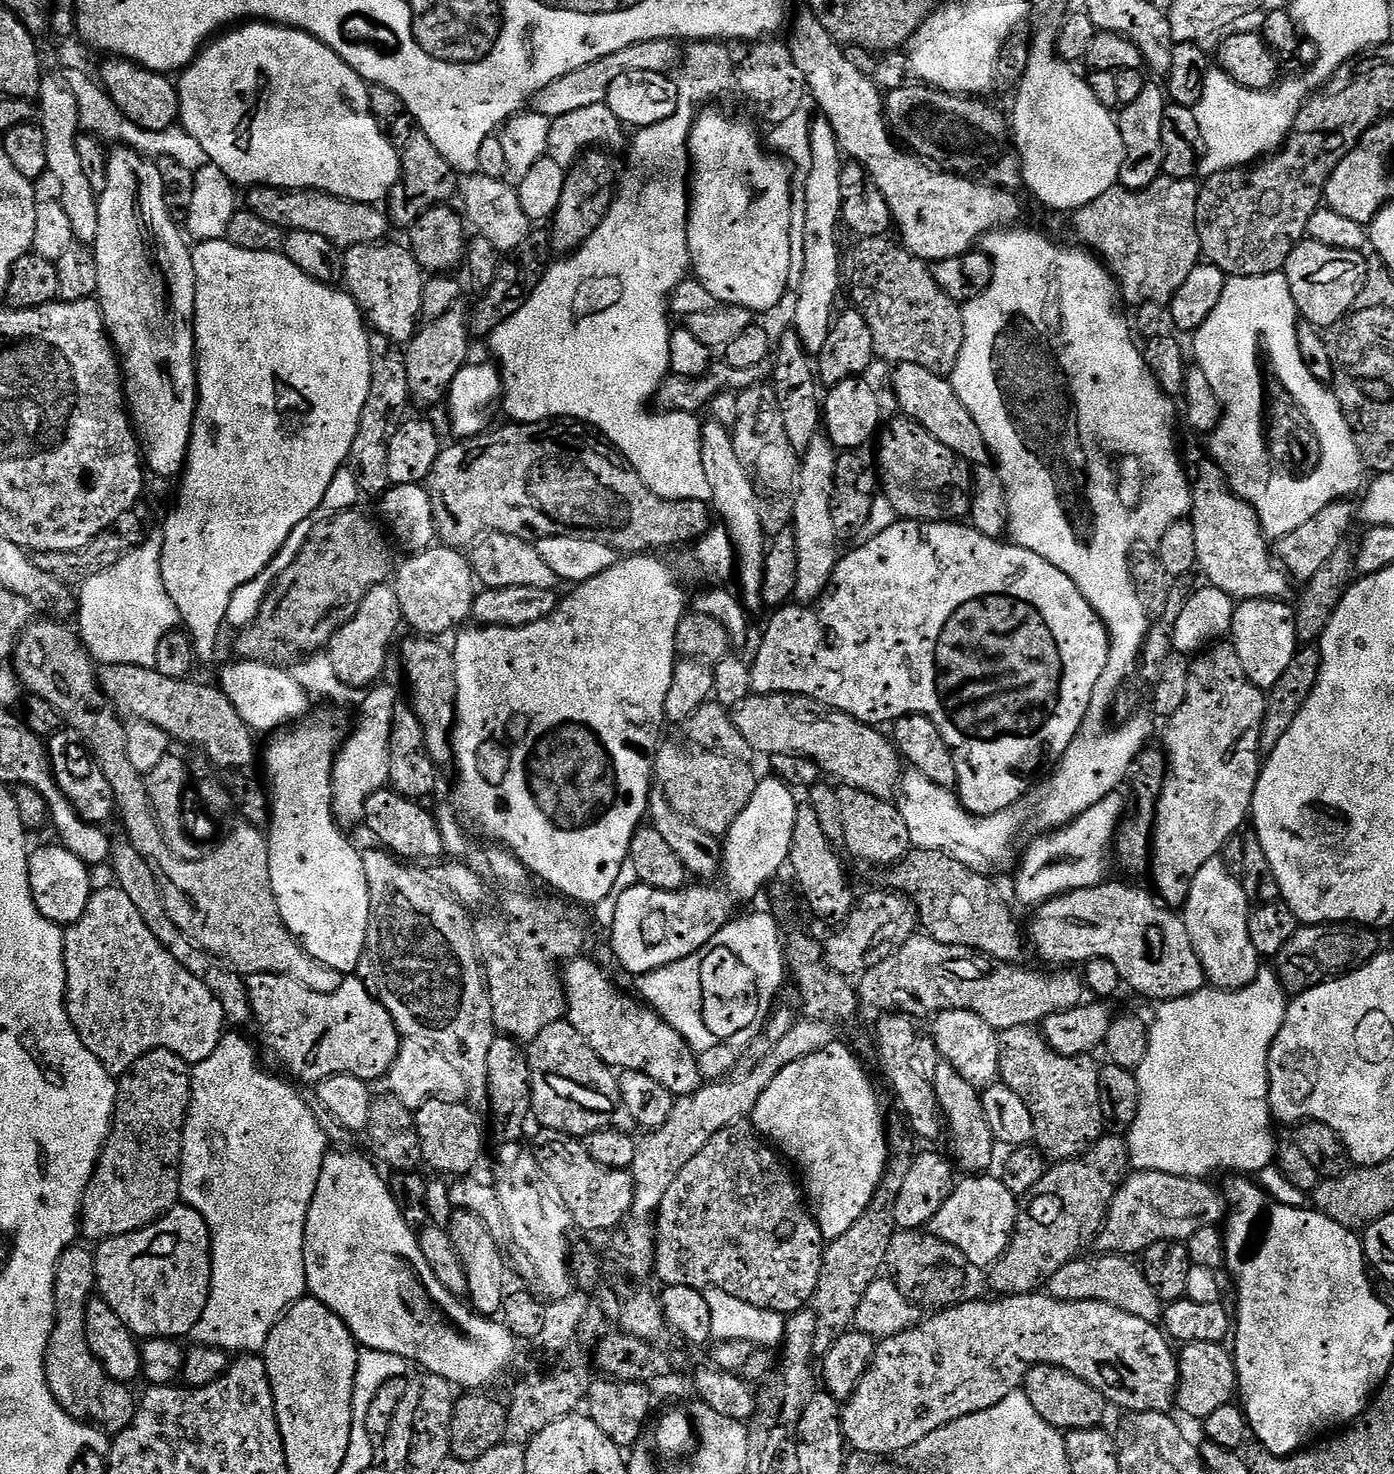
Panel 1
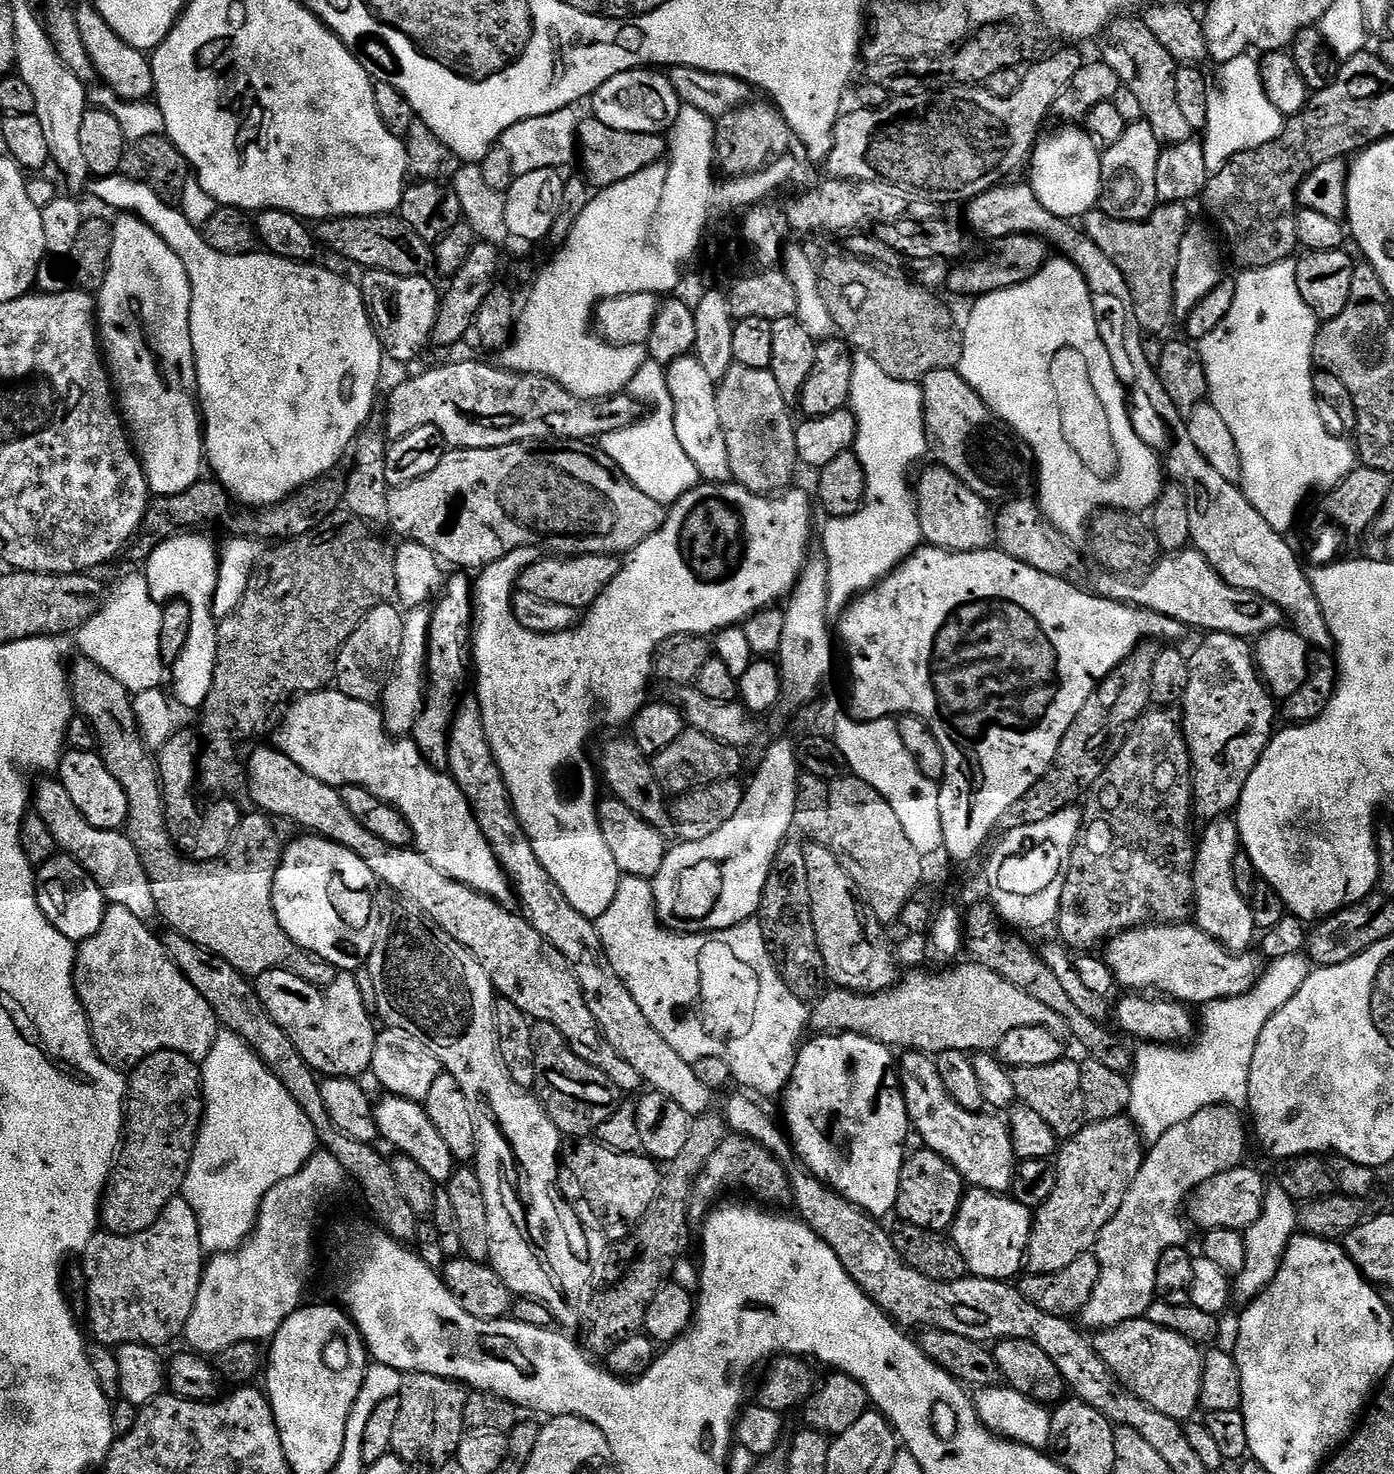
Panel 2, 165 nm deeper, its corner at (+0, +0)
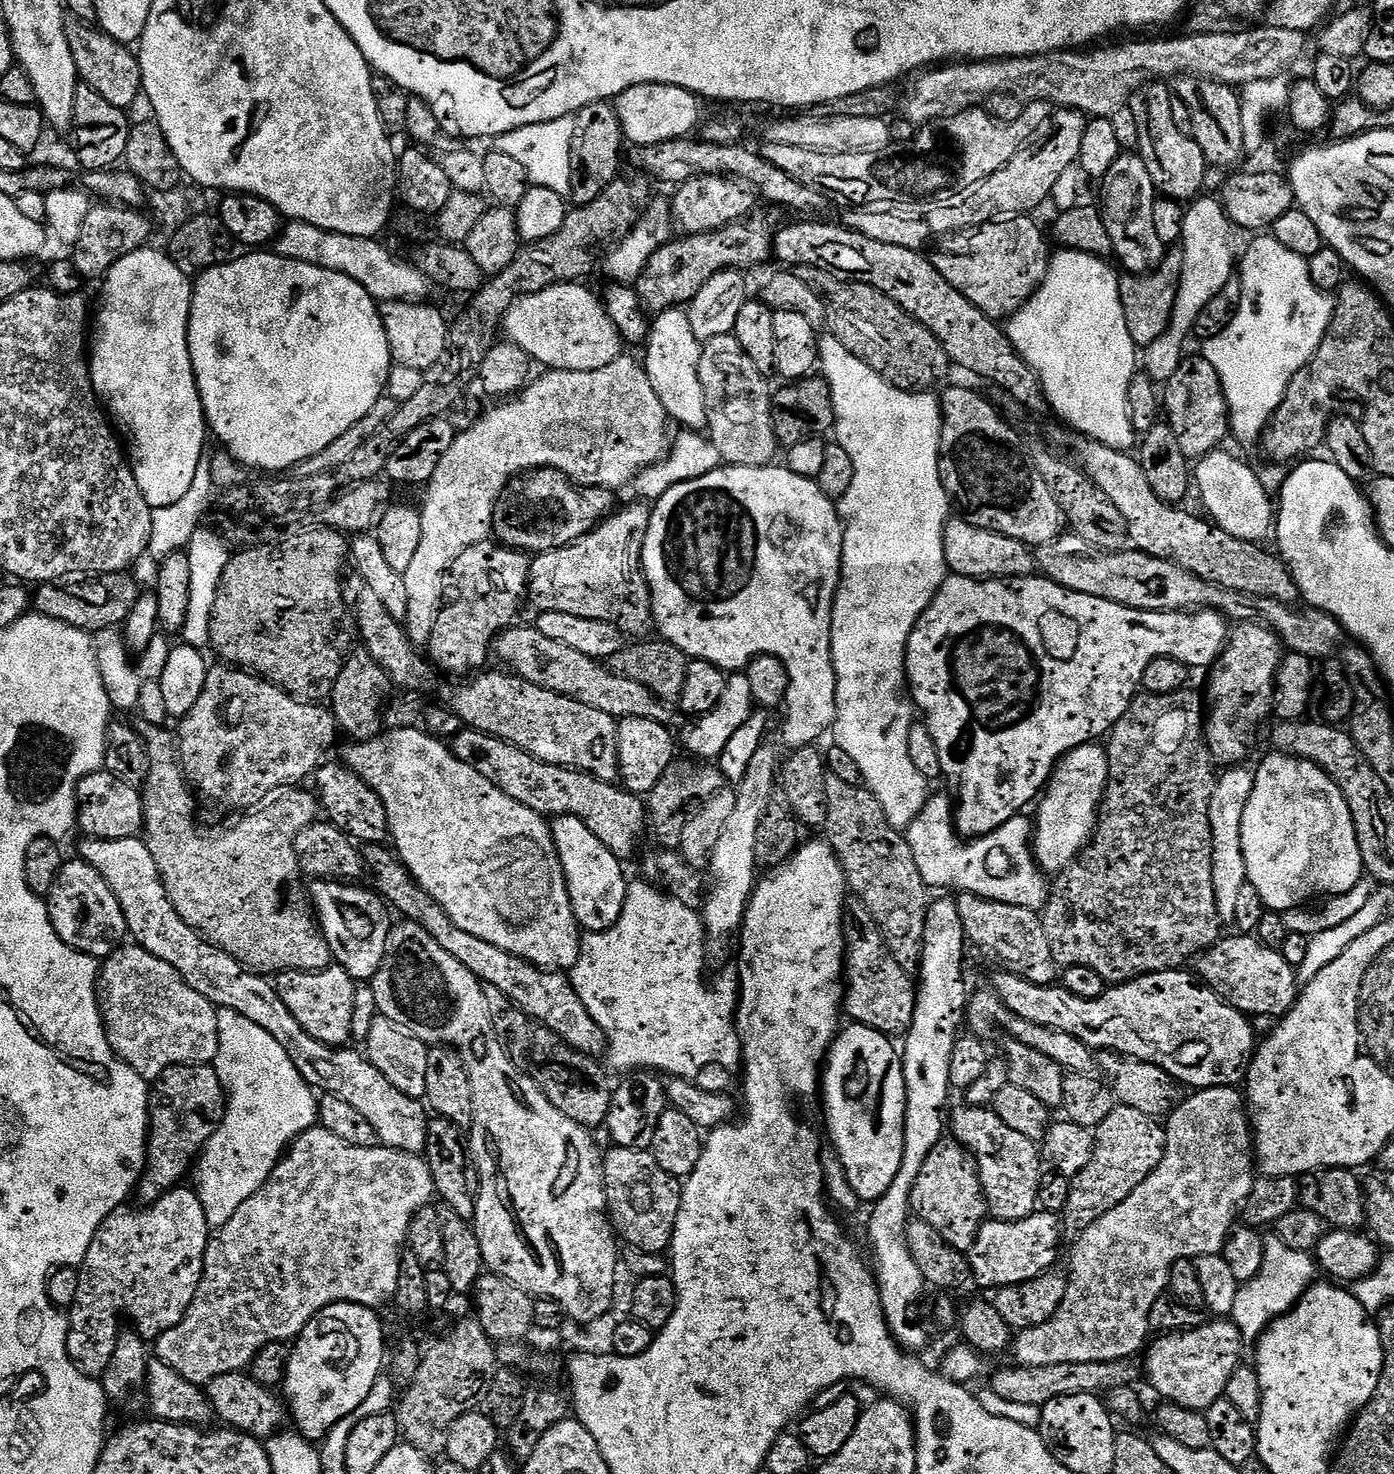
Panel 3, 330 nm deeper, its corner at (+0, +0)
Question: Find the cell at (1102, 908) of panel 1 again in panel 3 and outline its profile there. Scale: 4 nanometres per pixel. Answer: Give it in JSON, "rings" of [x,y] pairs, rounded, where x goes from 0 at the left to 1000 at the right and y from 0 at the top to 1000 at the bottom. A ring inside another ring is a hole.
{"rings":[[[883,634],[879,634],[872,638],[870,643],[867,643],[864,648],[860,649],[859,661],[867,670],[872,672],[880,681],[885,682],[893,689],[902,691],[901,689],[915,689],[920,691],[930,682],[931,675],[931,659],[926,657],[921,651],[920,647],[916,644],[908,642],[900,634]]]}

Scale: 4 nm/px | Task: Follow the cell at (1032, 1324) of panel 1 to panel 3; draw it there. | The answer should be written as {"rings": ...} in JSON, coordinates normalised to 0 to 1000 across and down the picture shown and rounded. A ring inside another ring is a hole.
{"rings":[[[869,894],[860,901],[852,904],[832,905],[823,912],[819,920],[819,931],[822,939],[833,948],[833,950],[844,953],[851,957],[864,958],[874,951],[882,938],[882,932],[890,927],[891,910],[888,900],[881,894]]]}

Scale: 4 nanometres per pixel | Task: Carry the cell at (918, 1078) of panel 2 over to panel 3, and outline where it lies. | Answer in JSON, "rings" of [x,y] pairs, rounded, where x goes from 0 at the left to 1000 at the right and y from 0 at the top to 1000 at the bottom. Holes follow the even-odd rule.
{"rings":[[[688,751],[681,754],[681,771],[700,788],[711,827],[727,829],[741,825],[746,816],[747,801],[747,785],[744,774],[725,767],[711,751]]]}

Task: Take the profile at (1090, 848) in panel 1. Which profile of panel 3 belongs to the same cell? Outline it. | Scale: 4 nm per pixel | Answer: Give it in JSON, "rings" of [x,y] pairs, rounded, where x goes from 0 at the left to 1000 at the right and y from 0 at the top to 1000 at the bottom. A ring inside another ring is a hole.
{"rings":[[[666,539],[661,550],[650,563],[650,569],[656,579],[656,585],[659,587],[659,593],[661,593],[661,598],[669,604],[686,602],[687,606],[698,605],[704,611],[722,612],[741,617],[748,617],[752,612],[753,600],[742,583],[742,559],[736,554],[737,553],[732,552],[725,555],[725,558],[716,560],[710,566],[692,571],[687,565],[684,554],[681,550],[681,541],[679,543],[677,540]]]}

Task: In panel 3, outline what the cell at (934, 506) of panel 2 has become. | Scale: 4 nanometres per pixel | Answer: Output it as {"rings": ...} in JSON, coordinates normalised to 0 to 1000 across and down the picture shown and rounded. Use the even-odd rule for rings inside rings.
{"rings":[[[681,351],[677,358],[677,378],[681,389],[699,393],[724,393],[728,391],[739,391],[744,387],[741,372],[727,365],[722,365],[713,360],[704,360],[691,351]]]}

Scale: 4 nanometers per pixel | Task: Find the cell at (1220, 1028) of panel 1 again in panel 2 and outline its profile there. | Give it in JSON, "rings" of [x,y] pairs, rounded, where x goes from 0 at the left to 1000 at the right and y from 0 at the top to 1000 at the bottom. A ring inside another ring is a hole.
{"rings":[[[935,646],[917,650],[905,659],[903,666],[894,674],[863,682],[862,687],[864,687],[859,689],[859,705],[854,710],[819,708],[818,712],[814,712],[813,721],[811,725],[812,742],[808,753],[808,756],[813,761],[819,771],[821,774],[828,775],[834,772],[836,767],[845,764],[845,761],[851,761],[851,758],[857,758],[859,753],[872,749],[880,749],[882,752],[885,752],[895,750],[897,720],[900,720],[900,710],[902,710],[902,704],[905,704],[908,693],[911,693],[911,691],[914,691],[914,688],[917,688],[917,685],[920,685],[920,682],[923,682],[923,680],[925,680],[925,677],[928,677],[931,672],[934,672],[934,666],[937,666],[942,658],[942,655]]]}

